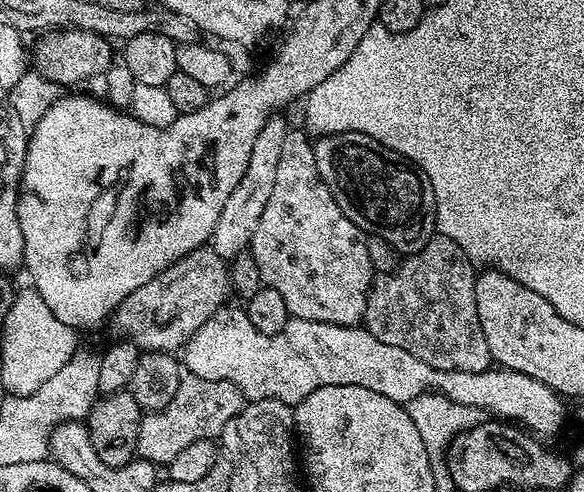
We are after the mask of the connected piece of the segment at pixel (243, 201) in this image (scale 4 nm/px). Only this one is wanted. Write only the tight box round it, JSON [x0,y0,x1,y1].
[212,115,288,259]

